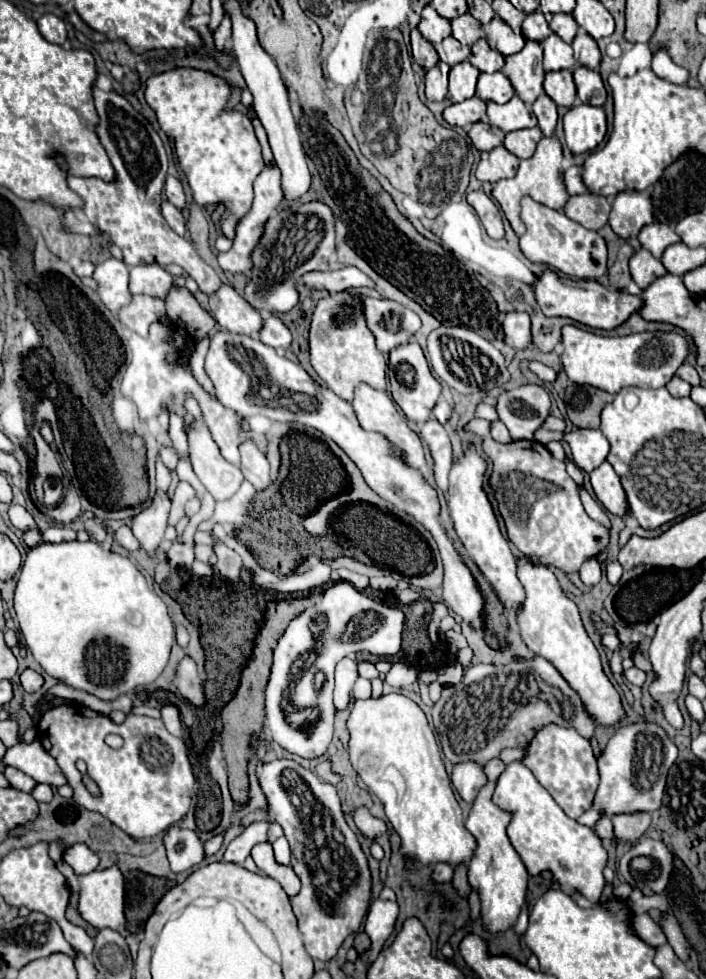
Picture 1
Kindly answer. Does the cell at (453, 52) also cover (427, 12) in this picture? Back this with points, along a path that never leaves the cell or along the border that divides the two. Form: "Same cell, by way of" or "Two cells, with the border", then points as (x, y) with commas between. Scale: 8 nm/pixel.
Two cells, with the border (434, 45), (438, 45), (445, 38), (451, 35)

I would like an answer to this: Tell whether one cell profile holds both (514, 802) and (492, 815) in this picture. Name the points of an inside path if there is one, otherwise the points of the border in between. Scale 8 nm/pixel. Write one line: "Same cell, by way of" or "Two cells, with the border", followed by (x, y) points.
Two cells, with the border (507, 765), (498, 779), (492, 801), (498, 807), (512, 813), (512, 820), (510, 825), (508, 825), (507, 834), (516, 853), (524, 862), (529, 877)

